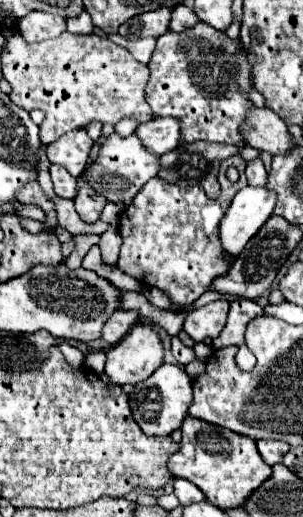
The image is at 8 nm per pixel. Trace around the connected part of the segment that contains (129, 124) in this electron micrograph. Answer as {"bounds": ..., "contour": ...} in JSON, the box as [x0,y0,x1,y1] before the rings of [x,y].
{"bounds":[115,119,137,137],"contour":[[[123,119],[121,123],[115,125],[115,133],[119,137],[129,137],[131,133],[135,133],[135,129],[137,129],[137,123],[133,119]]]}

